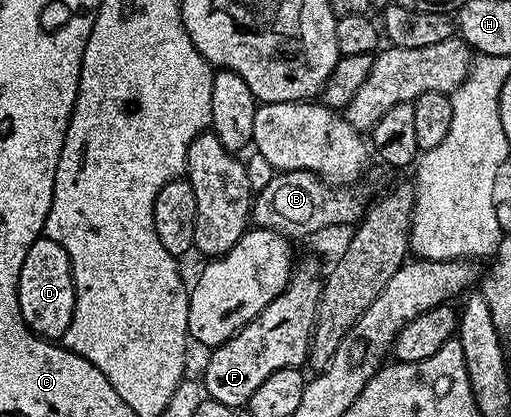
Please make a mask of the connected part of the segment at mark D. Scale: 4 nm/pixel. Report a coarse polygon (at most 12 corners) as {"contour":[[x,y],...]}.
{"contour":[[36,238],[16,291],[37,338],[63,339],[76,307],[66,248]]}

